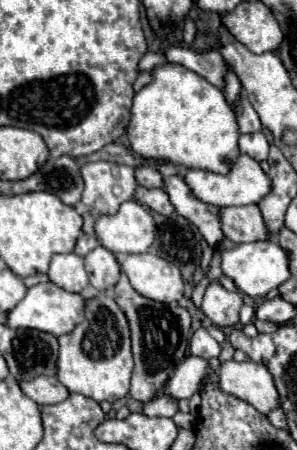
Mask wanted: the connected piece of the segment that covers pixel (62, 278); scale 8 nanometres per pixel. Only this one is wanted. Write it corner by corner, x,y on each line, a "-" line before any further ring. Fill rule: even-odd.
54,254
48,270
50,282
60,286
66,292
82,292
88,286
88,274
84,270
84,260
70,254

